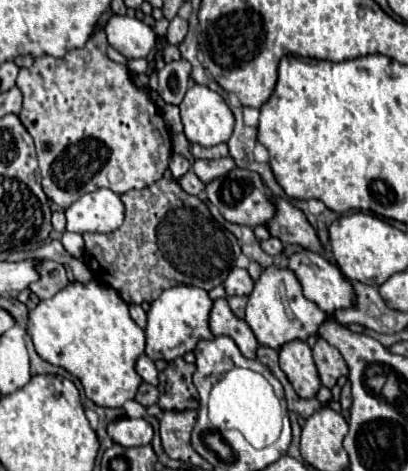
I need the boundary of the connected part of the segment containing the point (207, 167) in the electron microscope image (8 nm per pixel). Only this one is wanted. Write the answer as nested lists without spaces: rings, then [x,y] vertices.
[[[227,155],[227,157],[215,159],[215,161],[195,161],[191,169],[195,171],[195,175],[203,183],[207,183],[207,181],[213,181],[215,177],[221,177],[221,175],[229,173],[233,167],[235,167],[235,161],[233,161],[231,155]]]

